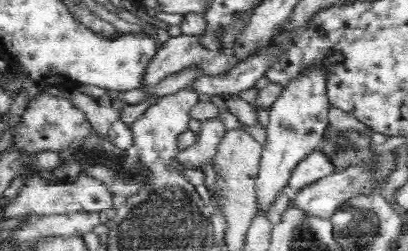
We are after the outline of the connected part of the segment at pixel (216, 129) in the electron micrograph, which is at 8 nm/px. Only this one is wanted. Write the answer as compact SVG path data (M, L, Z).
M212 118L202 121L202 134L197 142L186 148L179 150L176 154L178 165L188 168L200 168L202 164L210 164L215 160L218 146L222 138L228 134L222 118Z

